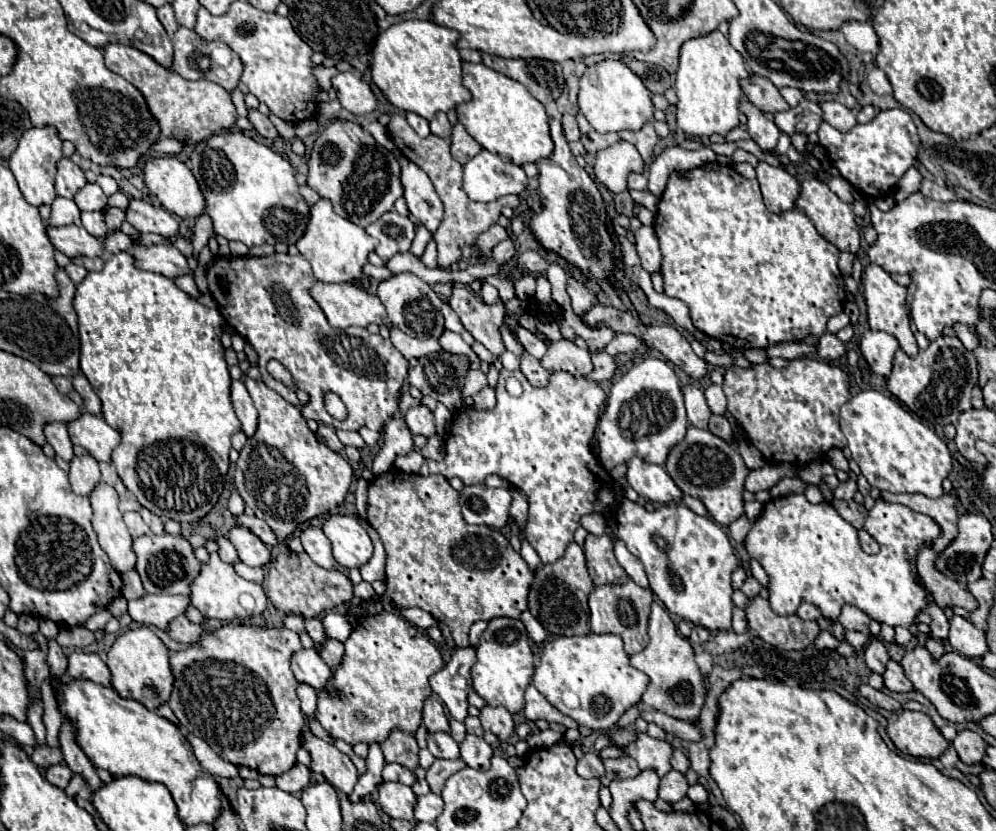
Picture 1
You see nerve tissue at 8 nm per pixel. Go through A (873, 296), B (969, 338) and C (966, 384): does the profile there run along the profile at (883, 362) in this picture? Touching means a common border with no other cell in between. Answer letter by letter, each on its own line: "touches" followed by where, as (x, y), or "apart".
A: touches (888, 334)
B: apart
C: touches (892, 362)

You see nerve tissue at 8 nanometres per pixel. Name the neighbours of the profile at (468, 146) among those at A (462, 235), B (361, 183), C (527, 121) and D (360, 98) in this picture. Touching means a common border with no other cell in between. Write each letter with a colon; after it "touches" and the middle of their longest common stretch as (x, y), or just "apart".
A: touches (452, 155)
B: apart
C: touches (470, 135)
D: apart

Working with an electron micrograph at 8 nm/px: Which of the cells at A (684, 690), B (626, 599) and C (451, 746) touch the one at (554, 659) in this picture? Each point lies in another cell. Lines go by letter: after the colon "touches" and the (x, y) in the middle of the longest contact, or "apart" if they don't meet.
A: touches (644, 674)
B: touches (618, 636)
C: apart

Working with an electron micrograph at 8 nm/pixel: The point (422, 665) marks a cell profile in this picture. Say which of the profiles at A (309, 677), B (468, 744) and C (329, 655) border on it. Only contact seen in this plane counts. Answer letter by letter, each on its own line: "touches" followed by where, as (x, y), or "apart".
A: touches (327, 681)
B: apart
C: touches (341, 656)

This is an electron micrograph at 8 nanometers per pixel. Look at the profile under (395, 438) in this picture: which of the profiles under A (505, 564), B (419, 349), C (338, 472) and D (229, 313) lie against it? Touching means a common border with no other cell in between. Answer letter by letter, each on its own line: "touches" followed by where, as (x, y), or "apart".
A: touches (382, 473)
B: apart
C: apart
D: touches (386, 422)

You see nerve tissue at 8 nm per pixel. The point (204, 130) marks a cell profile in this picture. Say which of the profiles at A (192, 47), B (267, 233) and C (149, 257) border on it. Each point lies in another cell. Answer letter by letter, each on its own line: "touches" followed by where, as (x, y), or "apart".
A: touches (200, 78)
B: touches (212, 135)
C: apart

